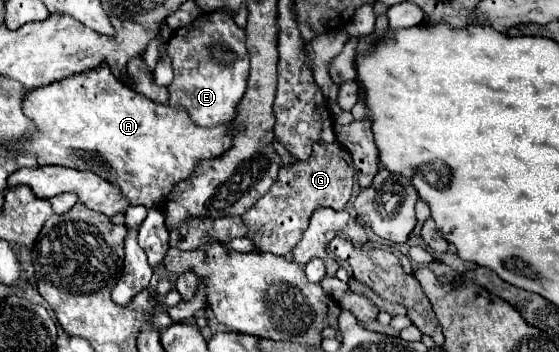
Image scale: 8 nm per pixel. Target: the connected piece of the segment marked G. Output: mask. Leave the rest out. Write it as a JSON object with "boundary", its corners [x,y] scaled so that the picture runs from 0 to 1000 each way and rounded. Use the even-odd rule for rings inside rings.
{"boundary":[[[569,398],[555,455],[501,477],[497,517],[433,614],[436,636],[444,642],[444,676],[454,682],[458,710],[465,716],[515,727],[537,688],[537,670],[551,648],[551,625],[565,591],[594,585],[597,597],[615,597],[630,551],[630,511],[633,466],[623,426],[601,415],[601,403],[587,415],[580,398]]]}

